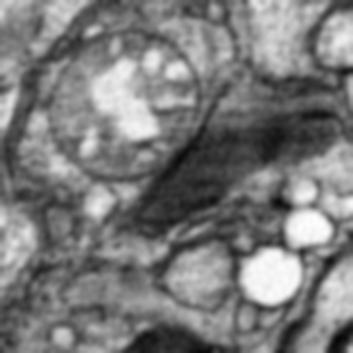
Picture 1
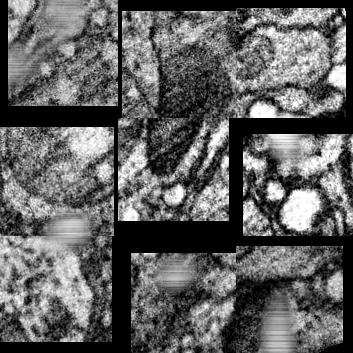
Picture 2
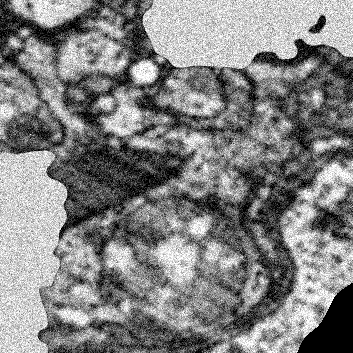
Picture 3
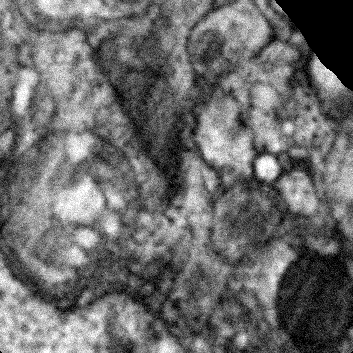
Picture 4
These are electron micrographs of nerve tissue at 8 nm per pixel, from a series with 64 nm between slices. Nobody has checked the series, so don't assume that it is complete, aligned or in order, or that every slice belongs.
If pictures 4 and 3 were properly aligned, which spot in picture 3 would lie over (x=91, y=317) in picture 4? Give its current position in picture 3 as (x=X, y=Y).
(x=291, y=249)

